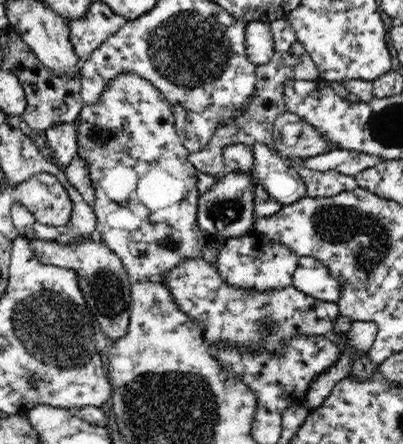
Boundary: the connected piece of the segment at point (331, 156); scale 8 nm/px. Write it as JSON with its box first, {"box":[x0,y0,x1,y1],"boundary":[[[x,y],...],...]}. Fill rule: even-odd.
{"box":[303,148,383,177],"boundary":[[[334,148],[315,157],[305,158],[303,166],[321,172],[335,170],[343,175],[355,177],[360,171],[375,167],[375,164],[383,161],[383,158],[376,155]]]}

